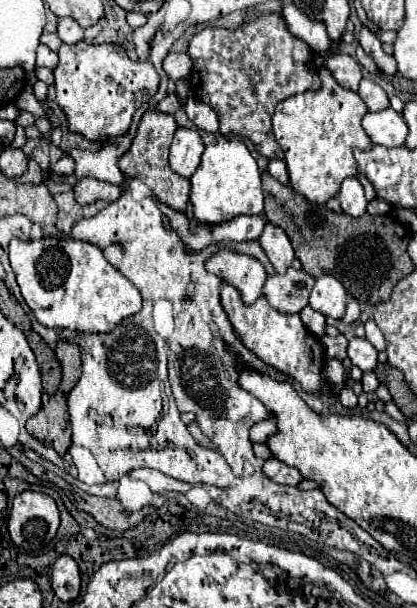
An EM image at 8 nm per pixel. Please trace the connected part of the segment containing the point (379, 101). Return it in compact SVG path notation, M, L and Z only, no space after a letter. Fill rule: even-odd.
M362 80L360 88L358 88L358 96L366 102L368 112L380 112L384 108L388 108L388 96L386 92L372 80Z

